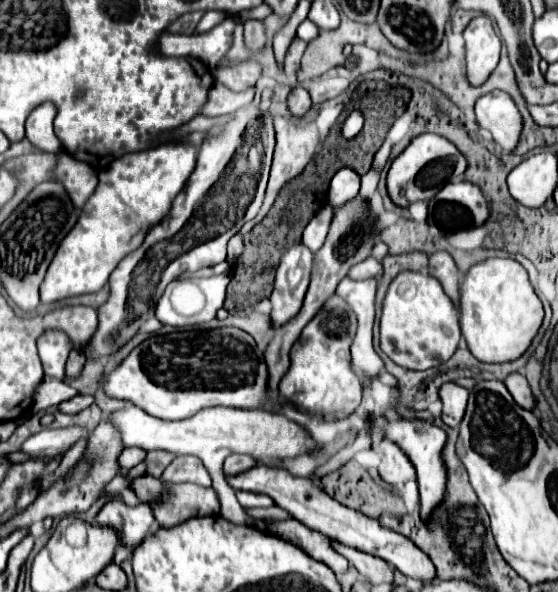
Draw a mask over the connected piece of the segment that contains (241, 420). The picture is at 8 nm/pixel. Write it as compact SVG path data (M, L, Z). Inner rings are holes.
M130 404L128 408L116 410L106 414L106 418L110 420L110 424L116 428L116 432L122 438L124 446L138 446L146 452L150 450L168 450L176 456L180 454L192 454L192 456L200 456L200 460L204 462L206 470L212 476L212 488L216 490L216 494L220 496L220 516L240 524L240 526L252 526L260 532L266 530L266 524L262 520L250 518L248 512L238 504L236 500L236 492L228 486L228 482L224 480L222 474L222 464L228 458L228 454L250 454L254 456L258 462L266 462L268 458L294 458L300 456L304 452L312 452L318 448L318 444L308 436L308 432L298 426L296 422L288 420L286 416L280 414L272 414L268 410L242 410L242 408L222 408L222 406L212 406L212 408L204 408L200 412L196 412L190 418L184 420L162 420L162 418L154 418L150 414L146 414L144 410L140 410L138 406Z

